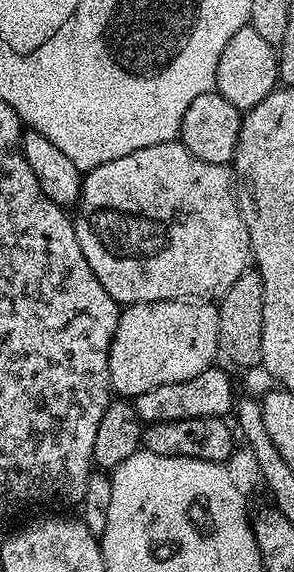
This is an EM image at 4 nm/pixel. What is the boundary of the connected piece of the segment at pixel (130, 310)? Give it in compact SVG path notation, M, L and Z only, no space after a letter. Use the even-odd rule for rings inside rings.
M162 300L129 304L120 311L109 350L109 378L120 397L134 398L169 382L197 378L219 355L219 310L214 303Z

